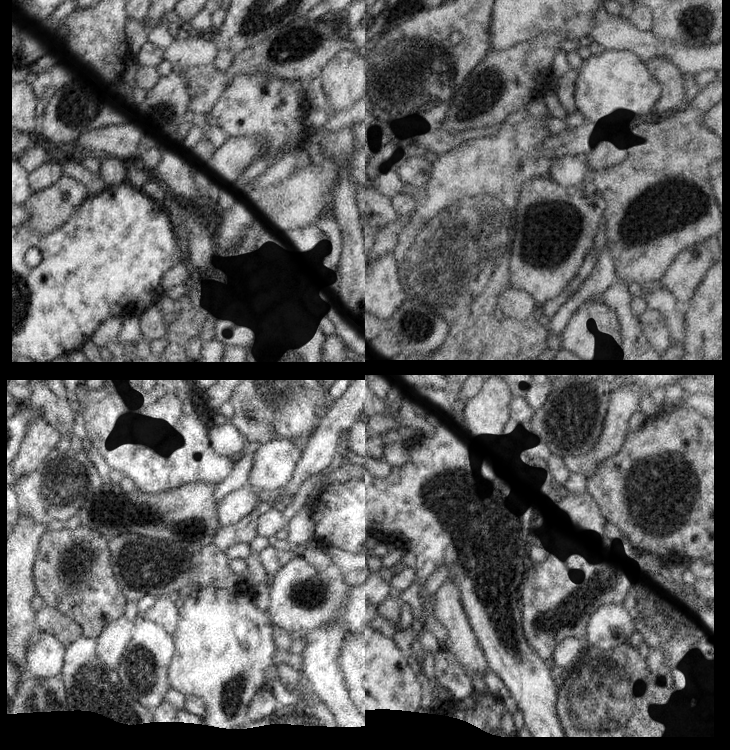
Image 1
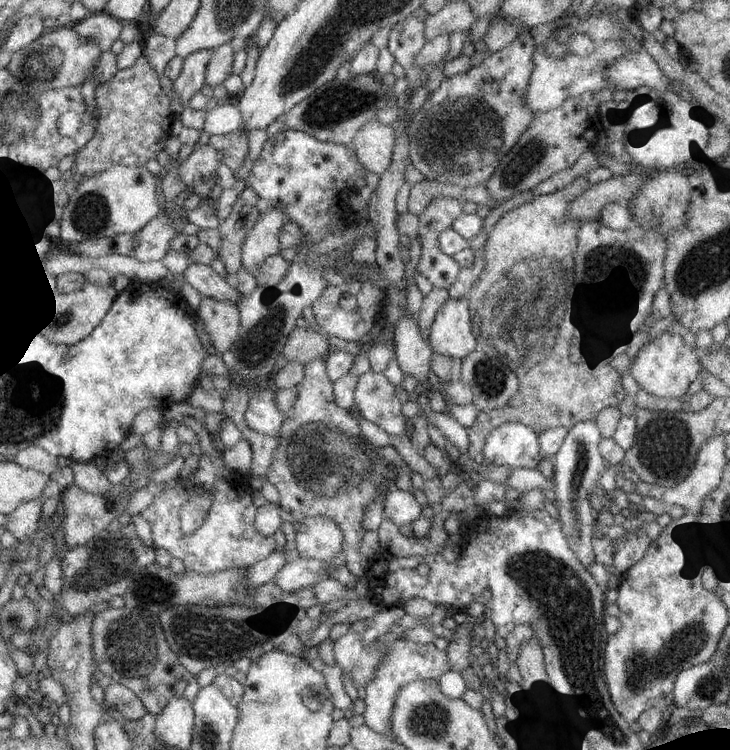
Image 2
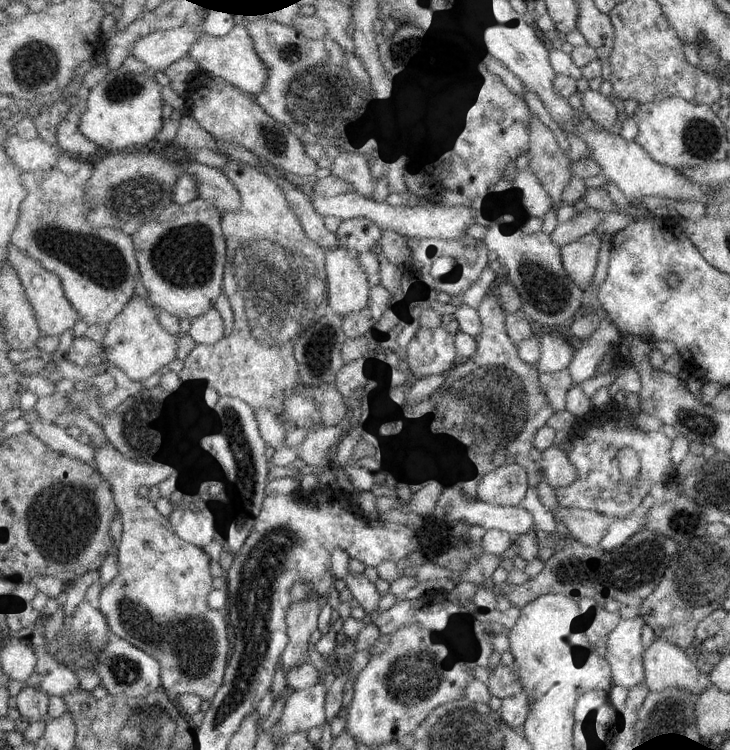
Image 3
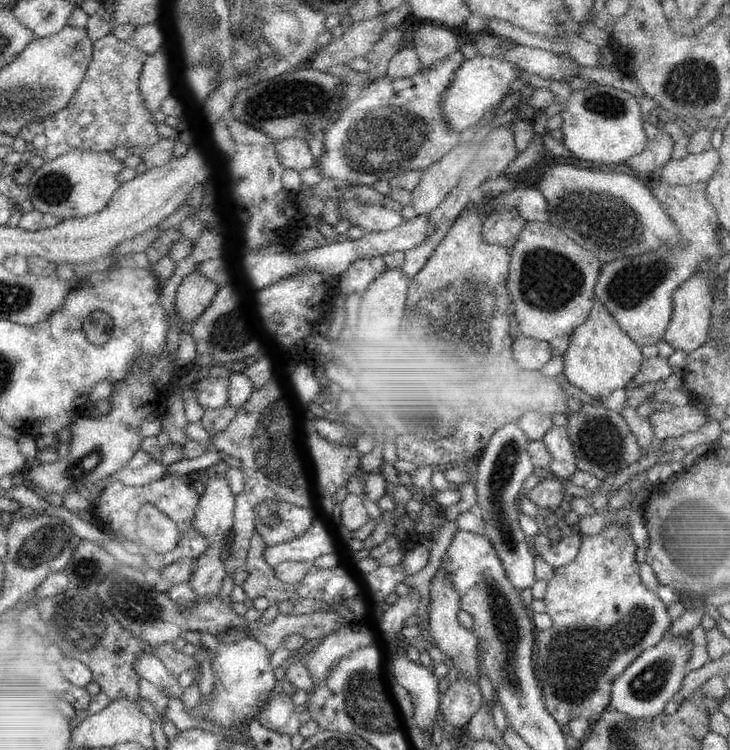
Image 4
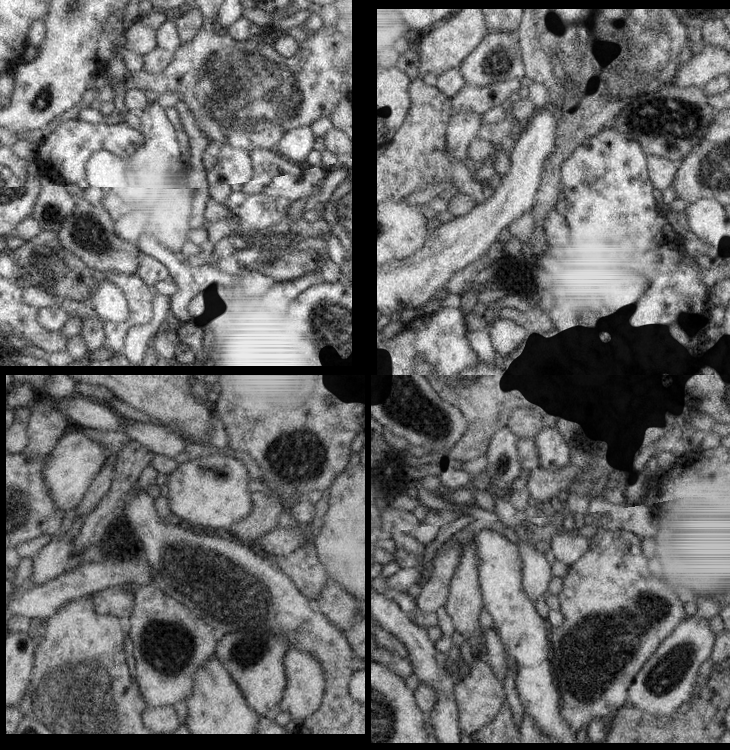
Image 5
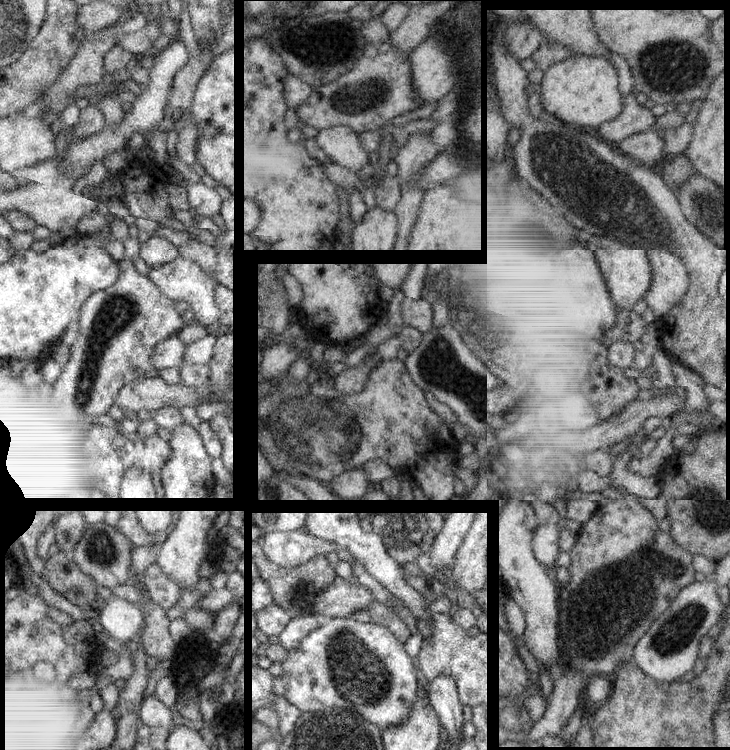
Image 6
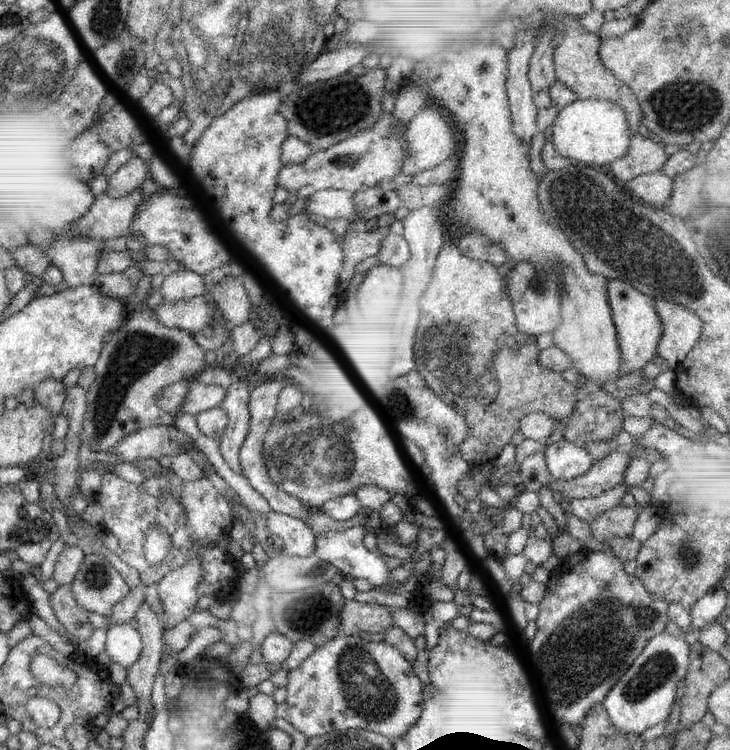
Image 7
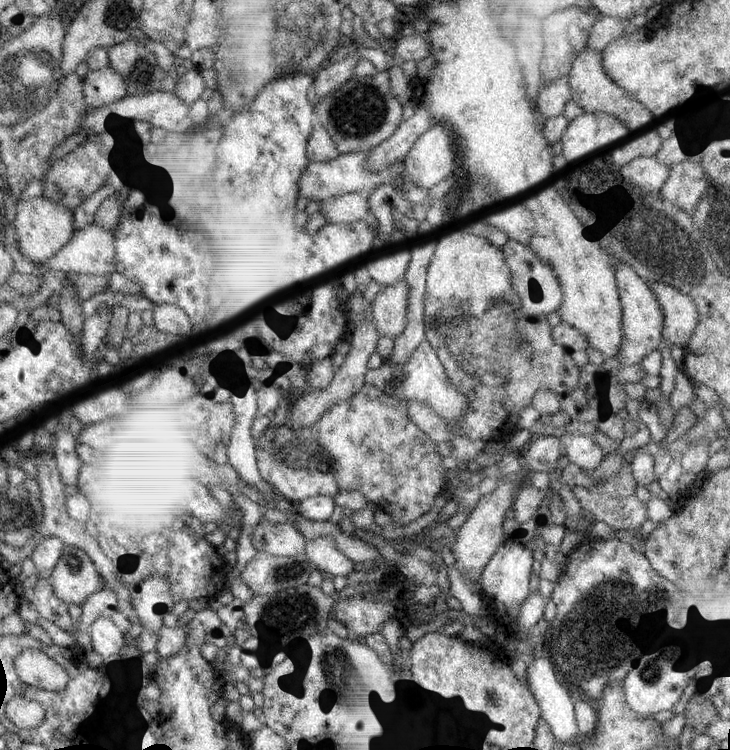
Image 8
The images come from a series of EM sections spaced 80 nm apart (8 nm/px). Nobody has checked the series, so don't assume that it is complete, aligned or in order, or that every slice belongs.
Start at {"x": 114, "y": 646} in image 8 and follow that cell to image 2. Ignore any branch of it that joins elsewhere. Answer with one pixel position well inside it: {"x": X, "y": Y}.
{"x": 215, "y": 717}

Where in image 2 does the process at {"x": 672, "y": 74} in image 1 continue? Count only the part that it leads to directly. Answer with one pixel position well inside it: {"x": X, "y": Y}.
{"x": 719, "y": 137}

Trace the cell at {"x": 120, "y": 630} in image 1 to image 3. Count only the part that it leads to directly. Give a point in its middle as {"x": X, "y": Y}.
{"x": 666, "y": 667}

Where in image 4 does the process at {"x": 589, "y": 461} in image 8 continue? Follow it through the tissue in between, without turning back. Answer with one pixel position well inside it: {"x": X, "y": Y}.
{"x": 563, "y": 465}

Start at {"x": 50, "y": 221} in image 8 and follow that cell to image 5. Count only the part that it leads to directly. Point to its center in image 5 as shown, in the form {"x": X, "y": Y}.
{"x": 393, "y": 231}

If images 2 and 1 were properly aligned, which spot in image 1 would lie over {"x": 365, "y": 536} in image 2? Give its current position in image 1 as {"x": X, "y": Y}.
{"x": 318, "y": 468}

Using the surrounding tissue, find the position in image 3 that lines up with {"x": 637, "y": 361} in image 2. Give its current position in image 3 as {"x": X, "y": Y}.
{"x": 167, "y": 341}

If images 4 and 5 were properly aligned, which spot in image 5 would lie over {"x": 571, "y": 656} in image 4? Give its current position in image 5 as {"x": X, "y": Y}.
{"x": 585, "y": 655}

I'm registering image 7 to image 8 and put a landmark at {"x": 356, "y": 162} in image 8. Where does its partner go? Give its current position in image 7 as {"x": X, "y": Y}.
{"x": 332, "y": 161}

